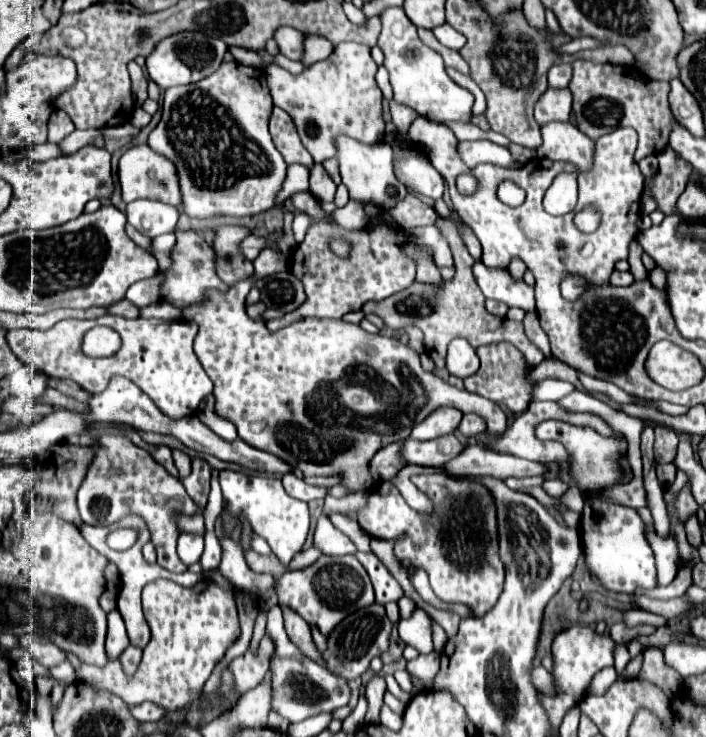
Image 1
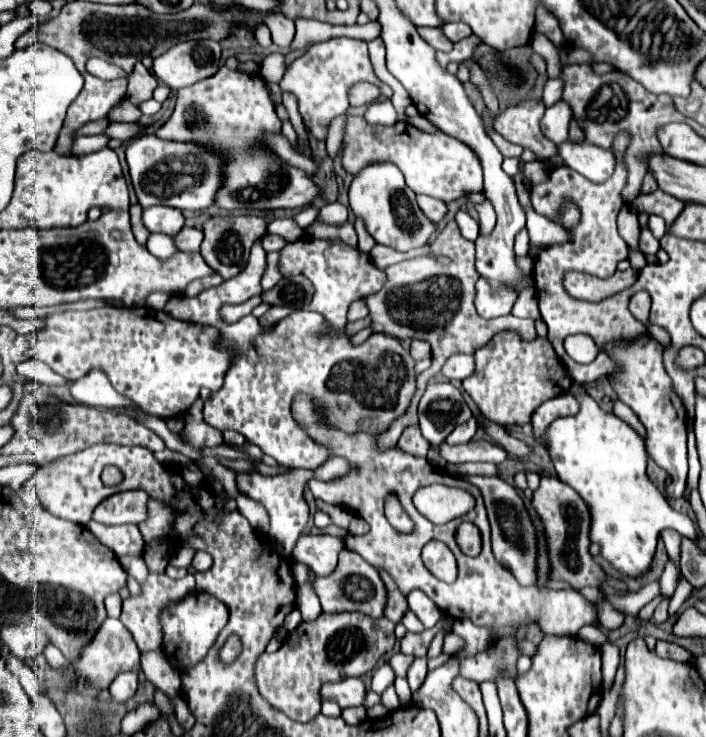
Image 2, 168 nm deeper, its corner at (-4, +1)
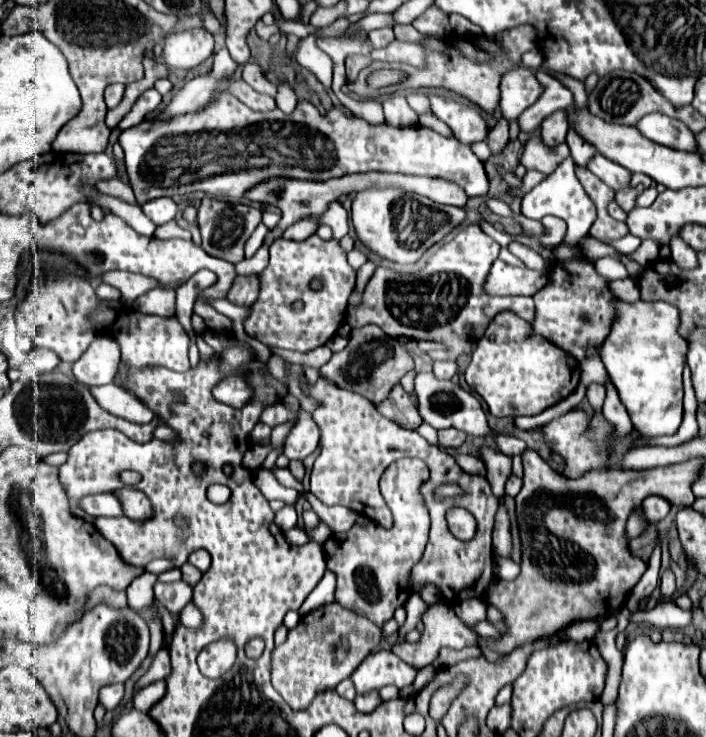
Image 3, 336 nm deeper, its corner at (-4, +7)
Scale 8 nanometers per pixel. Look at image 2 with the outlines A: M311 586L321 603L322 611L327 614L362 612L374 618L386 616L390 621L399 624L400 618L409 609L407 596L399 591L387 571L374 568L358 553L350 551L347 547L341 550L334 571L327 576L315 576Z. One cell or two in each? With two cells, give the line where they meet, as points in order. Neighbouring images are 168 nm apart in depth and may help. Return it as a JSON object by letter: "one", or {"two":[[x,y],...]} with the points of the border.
{"A":{"two":[[377,568],[386,593],[383,606],[384,615]]}}

